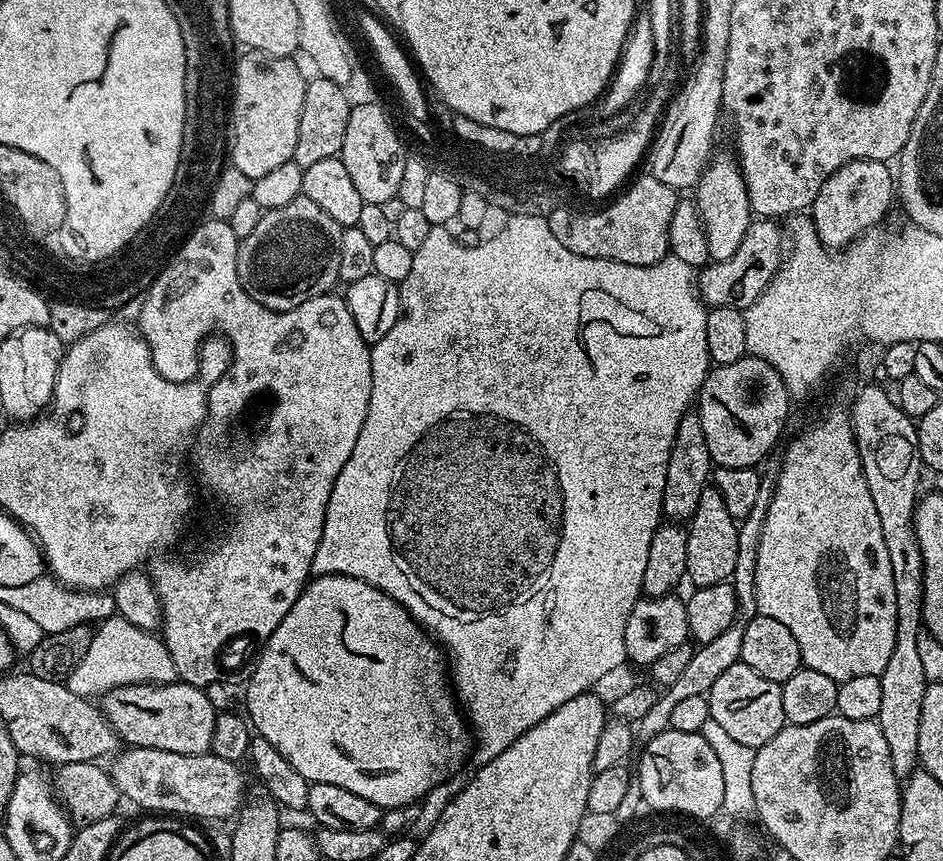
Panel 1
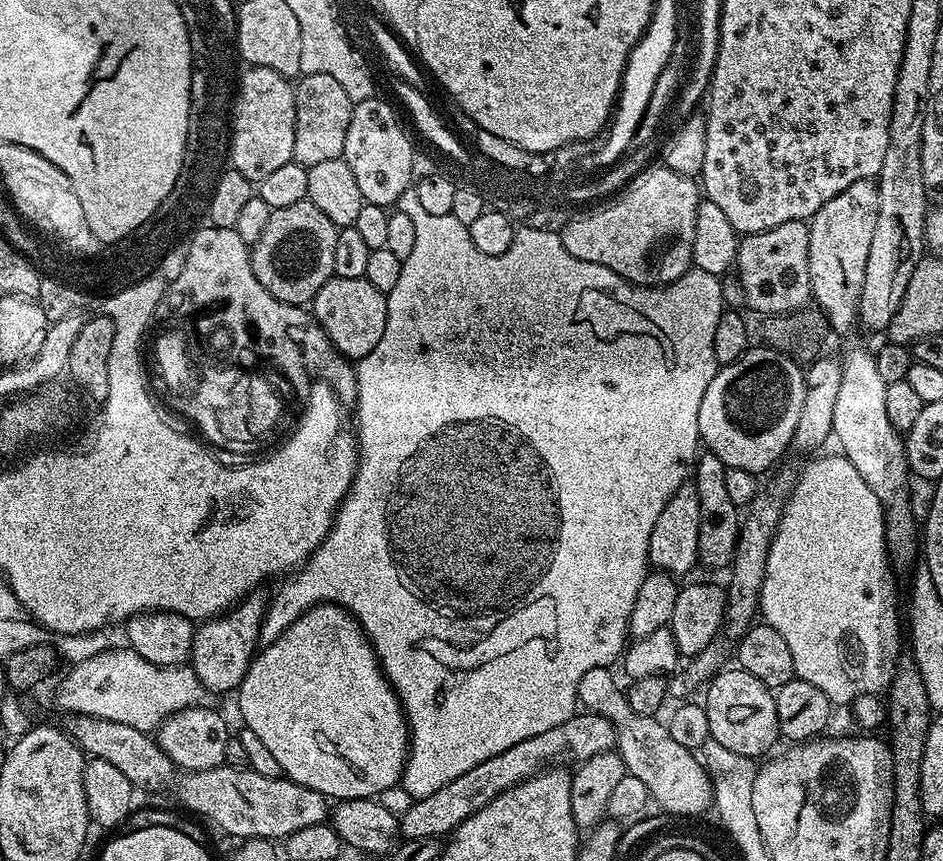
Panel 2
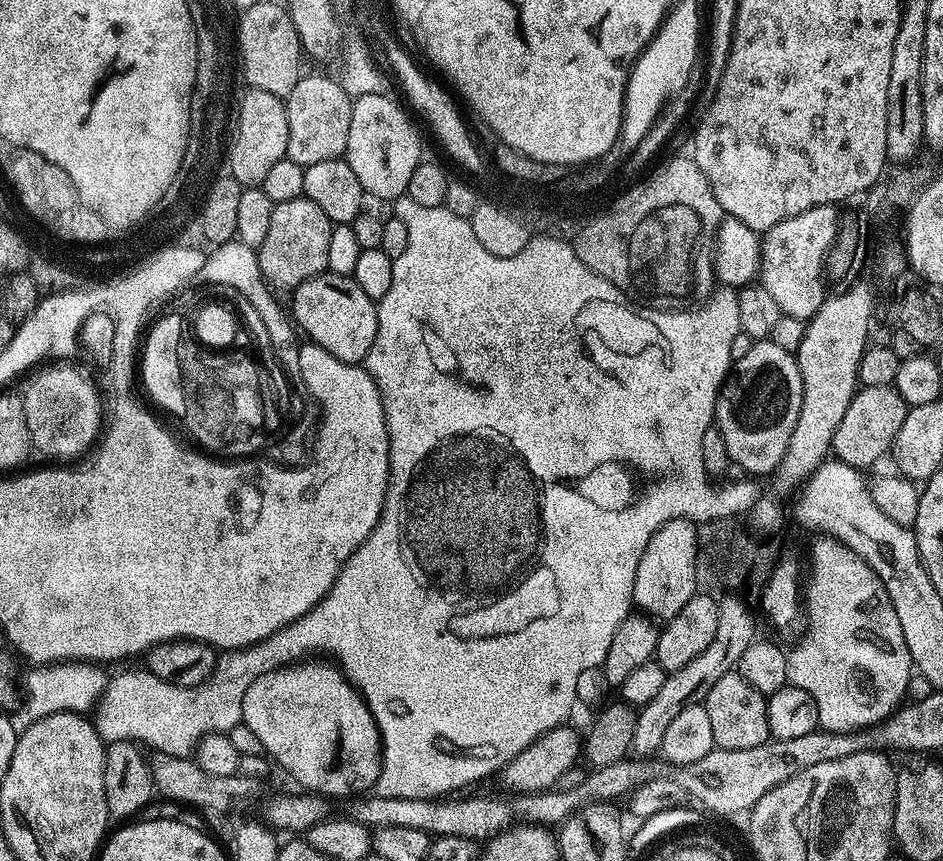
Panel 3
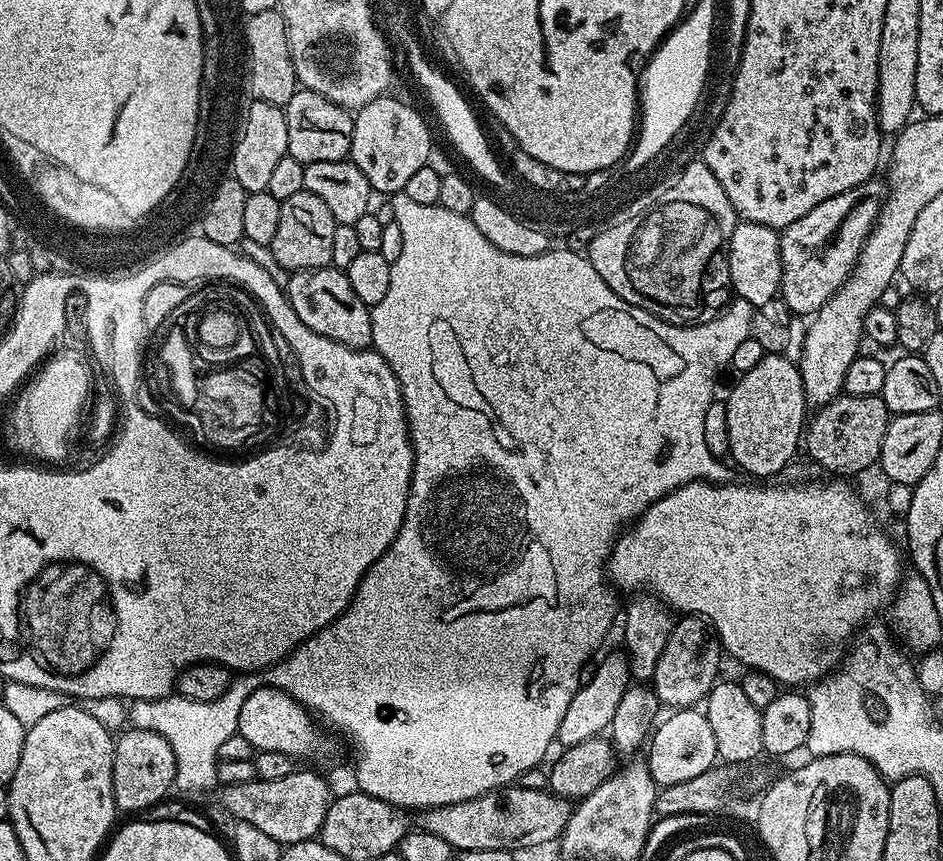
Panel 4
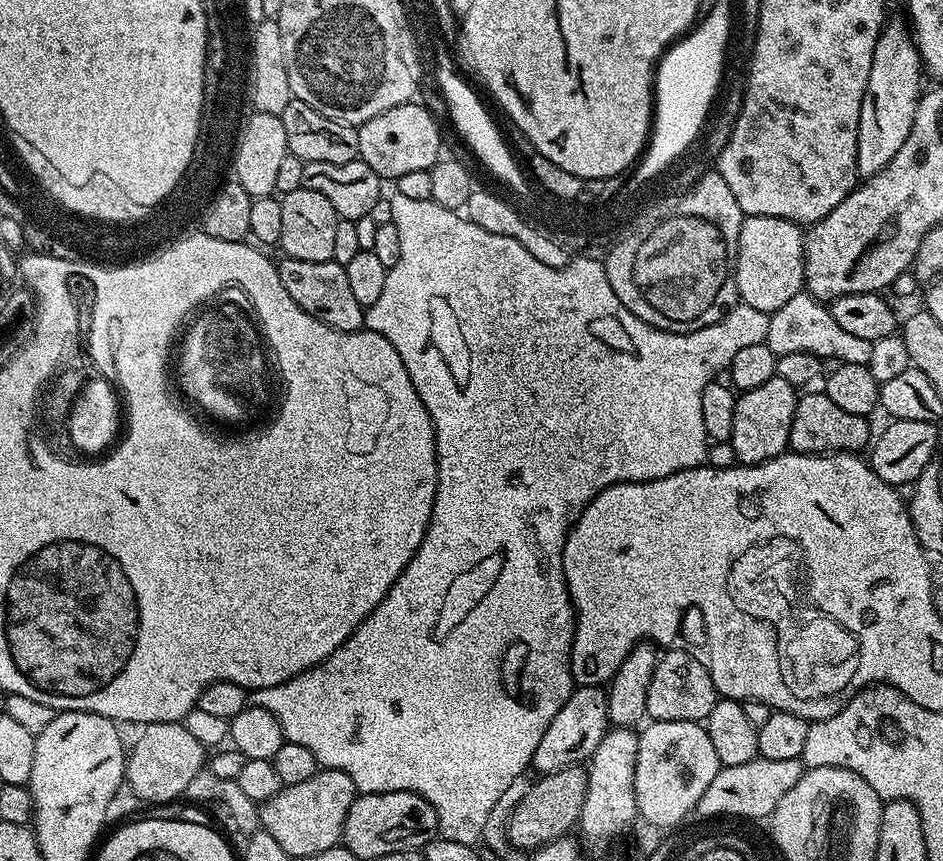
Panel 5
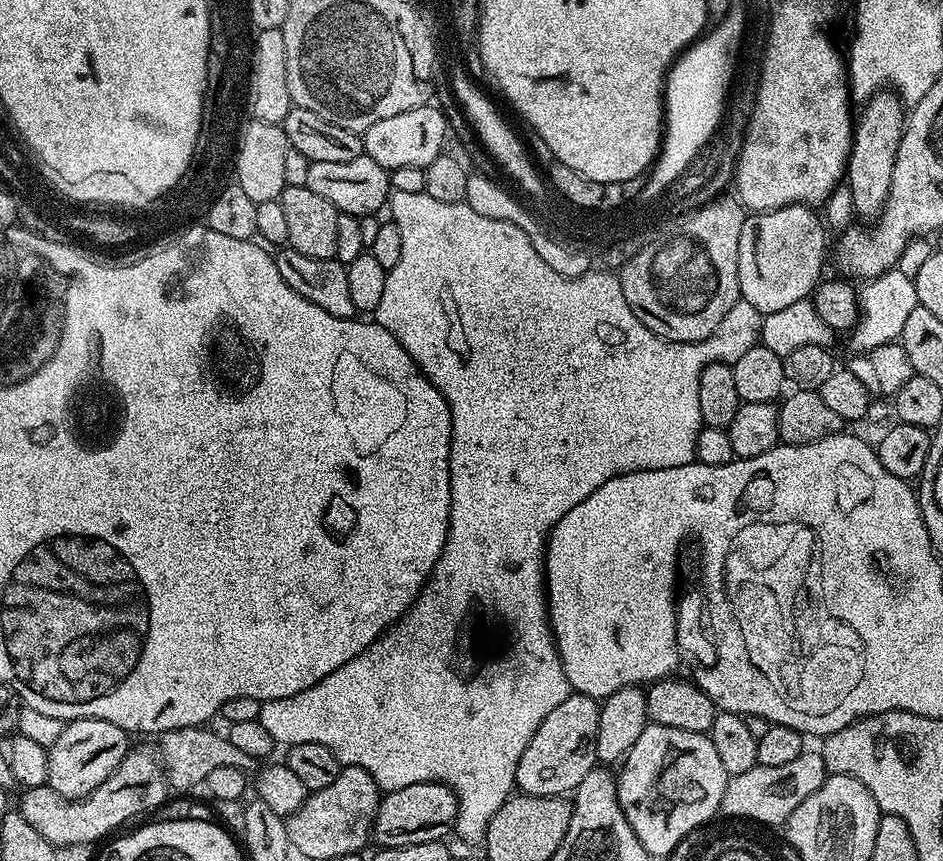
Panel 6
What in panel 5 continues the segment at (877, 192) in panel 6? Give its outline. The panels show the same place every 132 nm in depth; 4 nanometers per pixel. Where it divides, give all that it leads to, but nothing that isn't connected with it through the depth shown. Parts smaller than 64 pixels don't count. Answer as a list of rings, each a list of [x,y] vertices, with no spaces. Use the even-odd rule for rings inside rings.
[[[889,19],[885,23],[872,51],[870,78],[862,98],[858,122],[856,175],[860,178],[873,176],[883,170],[894,154],[902,150],[902,142],[910,138],[910,126],[914,126],[914,114],[922,95],[922,66],[909,25],[901,20]]]

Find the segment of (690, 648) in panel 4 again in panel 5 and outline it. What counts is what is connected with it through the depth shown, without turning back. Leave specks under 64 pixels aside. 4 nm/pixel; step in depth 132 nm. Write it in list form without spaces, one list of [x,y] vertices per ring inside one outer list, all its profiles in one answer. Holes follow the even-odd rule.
[[[672,646],[656,661],[650,690],[646,690],[646,716],[649,721],[704,722],[714,710],[718,693],[712,673],[703,659],[695,660],[686,649]]]

